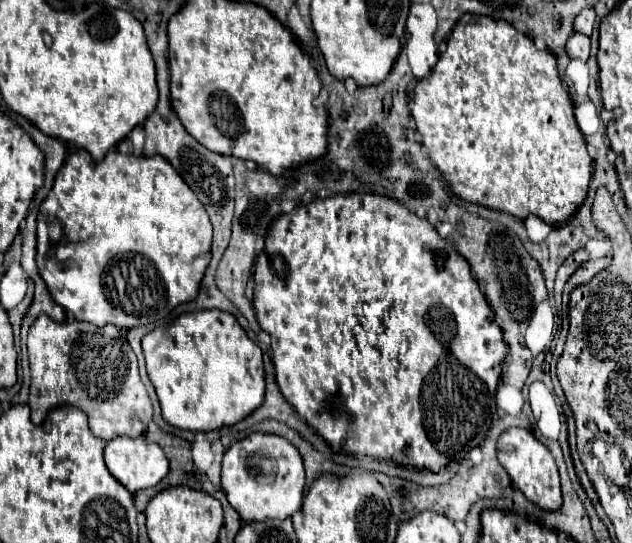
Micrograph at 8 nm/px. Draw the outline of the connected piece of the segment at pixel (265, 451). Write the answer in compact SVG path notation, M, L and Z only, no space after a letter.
M251 433L249 437L233 443L223 455L221 463L221 487L227 493L227 501L239 513L243 521L263 521L263 519L285 519L301 509L303 489L305 489L305 471L299 451L287 443L287 439L271 433Z

